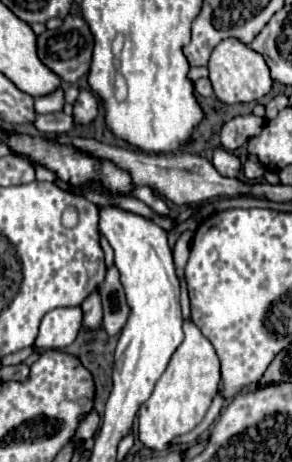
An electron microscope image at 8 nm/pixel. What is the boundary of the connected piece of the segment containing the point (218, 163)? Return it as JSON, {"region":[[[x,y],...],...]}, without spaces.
{"region":[[[217,148],[213,152],[213,166],[223,176],[229,176],[229,178],[235,178],[241,174],[241,160],[233,152],[227,152],[225,148]]]}

